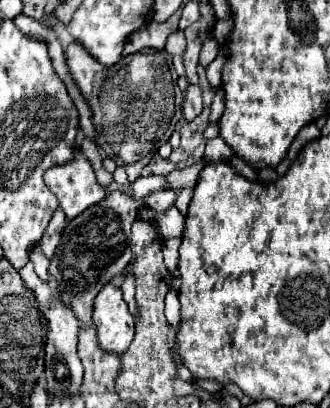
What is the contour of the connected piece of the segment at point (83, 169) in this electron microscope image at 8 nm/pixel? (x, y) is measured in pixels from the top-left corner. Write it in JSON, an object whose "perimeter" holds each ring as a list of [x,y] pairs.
{"perimeter":[[[76,153],[66,165],[50,167],[44,173],[44,183],[58,197],[58,205],[66,219],[74,219],[86,207],[106,197],[104,187],[96,183],[94,171],[82,153]]]}

